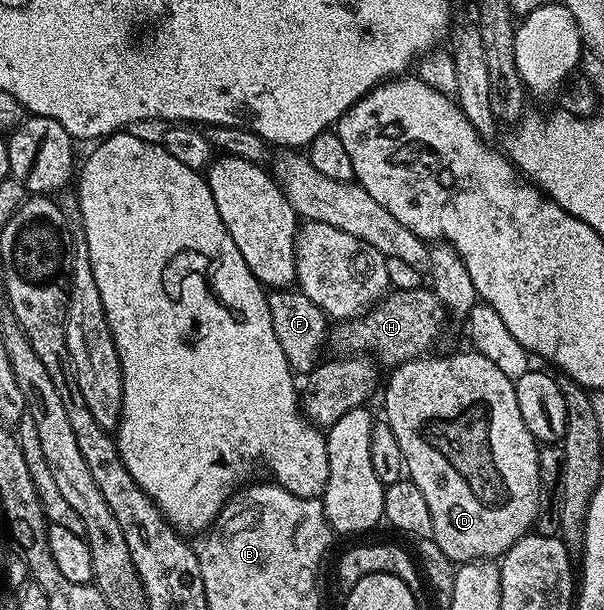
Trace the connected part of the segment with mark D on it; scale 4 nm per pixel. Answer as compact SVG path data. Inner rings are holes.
M467 349L467 351L460 352L459 355L438 355L435 359L430 358L431 357L419 357L417 359L409 359L407 363L402 363L399 367L393 368L393 370L389 372L390 384L386 387L386 415L384 415L384 421L392 429L392 433L396 433L396 441L400 441L400 453L402 454L405 474L416 485L416 489L420 489L420 493L424 493L424 501L428 501L428 509L432 513L432 529L434 530L432 538L436 545L440 547L444 554L446 554L455 565L471 563L474 559L489 559L494 561L505 555L507 549L512 545L516 545L516 541L520 541L520 537L531 534L532 528L535 526L539 510L543 506L542 495L544 496L544 488L540 481L540 465L538 464L540 444L537 439L532 437L532 433L528 433L528 425L524 425L524 417L520 417L520 405L516 405L516 389L514 388L514 380L509 379L504 373L500 373L500 369L496 369L496 365L492 365L492 361L488 361L488 357L484 357L479 353L479 351Z

